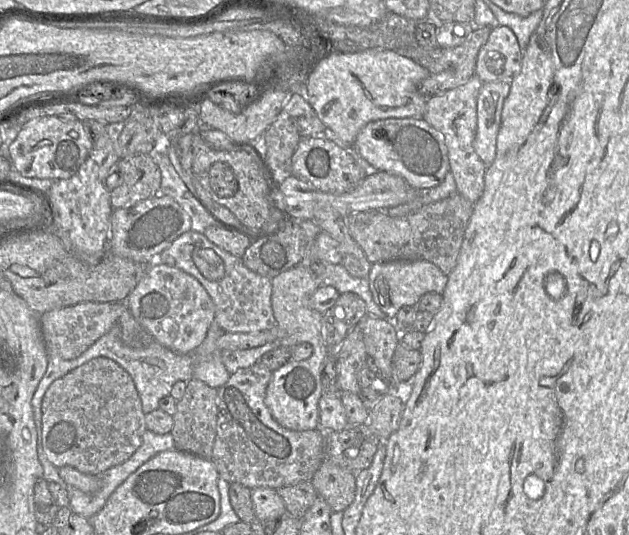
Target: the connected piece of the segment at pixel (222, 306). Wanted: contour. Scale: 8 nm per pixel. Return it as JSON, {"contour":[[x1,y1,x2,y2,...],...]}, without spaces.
{"contour":[[194,228,181,234,158,256,156,262,179,268,200,282,215,305,213,321,224,332,260,332,276,326,271,305,271,279,251,271,241,257,213,244,203,234,203,229]]}

